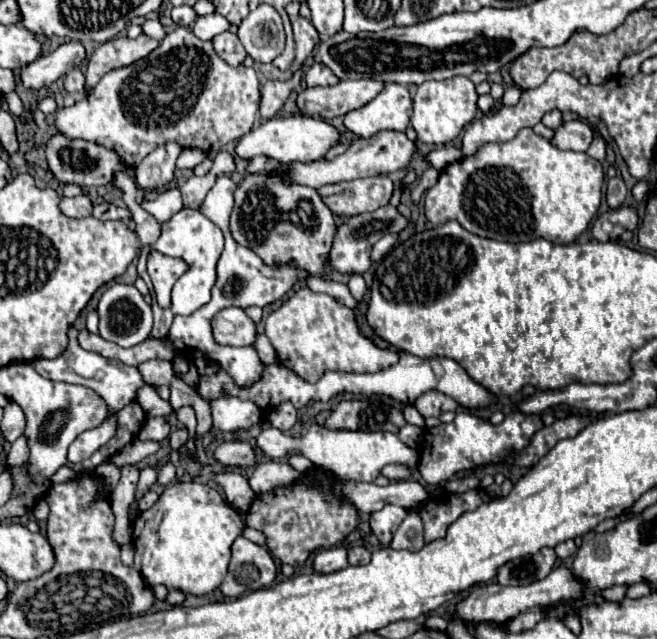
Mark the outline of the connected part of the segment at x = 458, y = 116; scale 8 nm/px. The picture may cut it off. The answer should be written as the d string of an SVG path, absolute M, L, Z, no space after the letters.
M454 76L440 82L430 80L420 84L414 96L414 114L410 118L418 134L418 140L424 144L436 144L436 146L452 142L464 130L464 126L468 126L476 118L476 112L478 112L476 100L478 100L476 88L472 80L466 76Z

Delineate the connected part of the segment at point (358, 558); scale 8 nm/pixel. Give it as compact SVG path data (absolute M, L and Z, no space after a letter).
M352 546L348 548L348 562L350 564L368 564L370 552L364 546Z

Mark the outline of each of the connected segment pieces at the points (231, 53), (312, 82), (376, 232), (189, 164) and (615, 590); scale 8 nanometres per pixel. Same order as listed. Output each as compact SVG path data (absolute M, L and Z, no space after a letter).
M222 32L222 34L214 36L212 44L214 44L214 50L218 52L218 56L220 56L224 62L228 62L230 66L242 64L246 52L244 52L244 46L240 44L240 40L238 40L236 34L232 34L232 32Z
M314 64L310 70L308 70L308 74L306 74L306 84L310 86L310 88L314 88L314 86L334 86L334 84L338 84L340 80L332 74L332 70L330 68L326 68L324 64Z
M392 204L382 206L382 208L378 208L374 212L368 212L368 214L360 214L360 216L350 218L348 222L344 222L338 228L338 234L334 238L334 246L332 246L332 252L330 252L328 266L338 270L338 272L346 272L346 274L366 272L370 268L370 252L372 252L374 242L378 242L382 236L386 236L390 232L402 232L408 224L410 224L410 218L402 216L398 212L398 208L392 206Z
M184 148L178 162L176 162L176 168L178 170L194 170L198 164L202 164L206 160L206 152L204 150L198 150L198 148Z
M612 586L612 588L604 590L602 596L604 596L606 600L610 600L610 602L620 602L620 600L624 600L624 596L626 596L626 586Z

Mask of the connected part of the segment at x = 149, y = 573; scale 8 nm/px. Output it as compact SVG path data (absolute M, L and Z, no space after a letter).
M176 482L162 492L160 500L150 510L140 512L132 522L132 538L136 548L134 568L150 586L164 584L166 588L180 588L184 594L208 594L222 584L230 562L232 544L238 536L242 536L242 530L244 522L240 520L238 512L226 504L214 488L198 482Z

